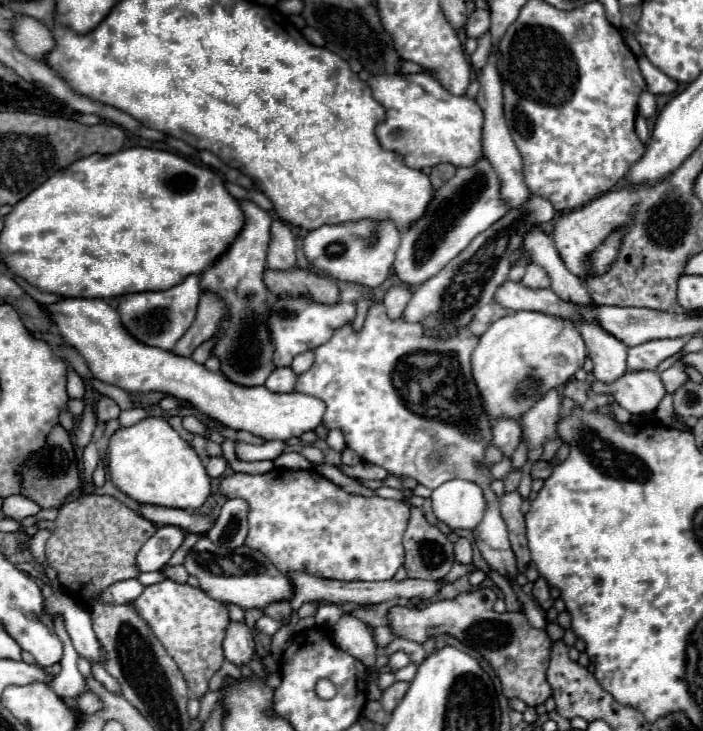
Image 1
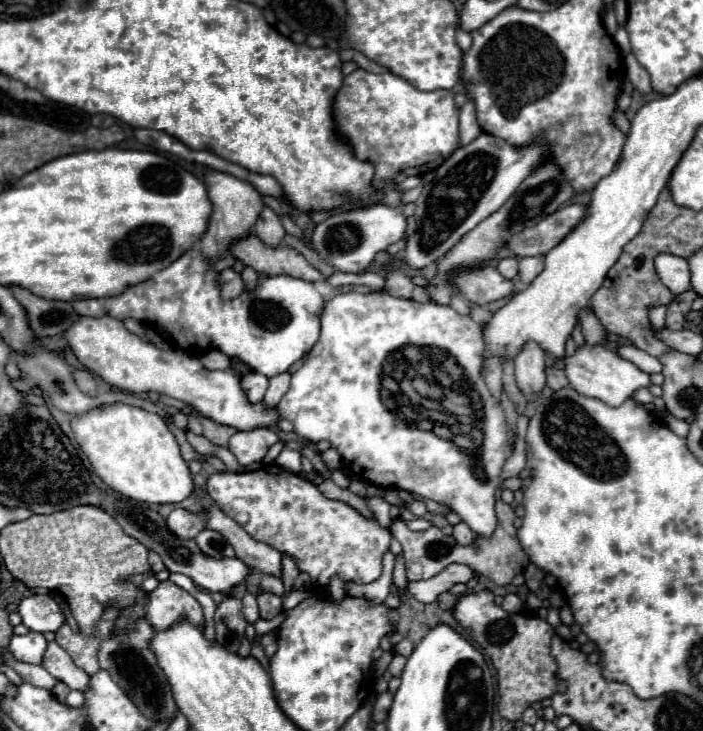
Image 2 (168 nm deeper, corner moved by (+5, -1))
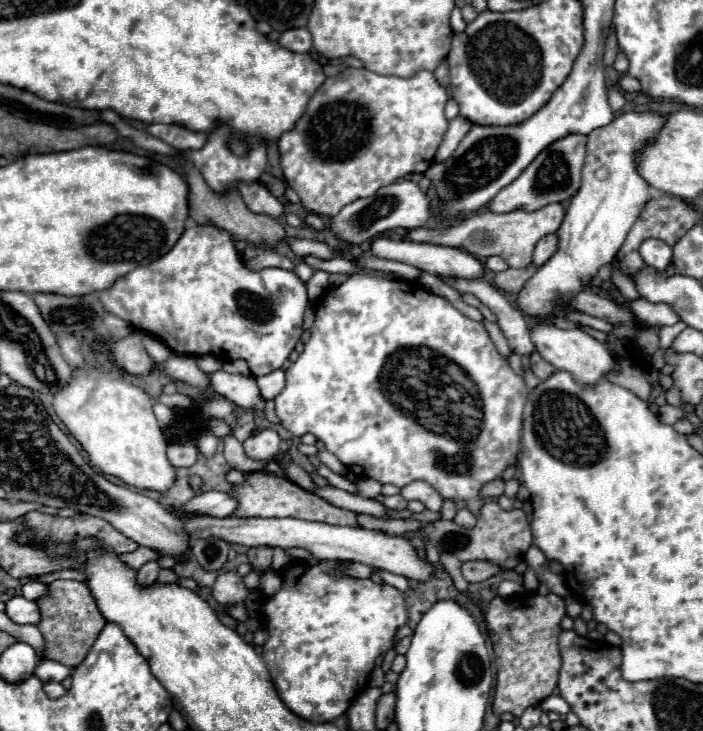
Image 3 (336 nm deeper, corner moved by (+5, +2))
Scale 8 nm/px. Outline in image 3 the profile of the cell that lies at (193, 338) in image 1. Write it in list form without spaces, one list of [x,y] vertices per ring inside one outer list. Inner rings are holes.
[[[265,250],[265,252],[261,252],[261,254],[255,256],[253,260],[245,262],[245,266],[247,266],[249,270],[263,270],[263,268],[271,268],[271,266],[275,266],[275,268],[285,268],[285,270],[293,270],[293,268],[295,268],[295,264],[293,264],[289,258],[277,254],[275,250]]]

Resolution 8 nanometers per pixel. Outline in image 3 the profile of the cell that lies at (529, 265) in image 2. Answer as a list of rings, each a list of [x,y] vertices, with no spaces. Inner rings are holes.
[[[557,234],[543,236],[543,238],[537,242],[537,246],[535,246],[533,264],[535,264],[535,266],[543,266],[543,264],[553,256],[555,250],[557,250]]]

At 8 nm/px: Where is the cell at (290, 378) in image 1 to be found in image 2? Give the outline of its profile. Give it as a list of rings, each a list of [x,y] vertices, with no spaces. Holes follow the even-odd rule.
[[[251,371],[249,375],[241,377],[241,389],[245,391],[245,397],[249,399],[249,403],[259,403],[267,389],[267,377]]]

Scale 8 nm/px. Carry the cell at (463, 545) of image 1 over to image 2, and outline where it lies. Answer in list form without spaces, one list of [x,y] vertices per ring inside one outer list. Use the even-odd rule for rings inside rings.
[[[457,523],[455,527],[453,527],[453,537],[461,543],[461,545],[471,545],[473,543],[473,539],[475,539],[475,533],[469,529],[469,525],[467,523]]]

